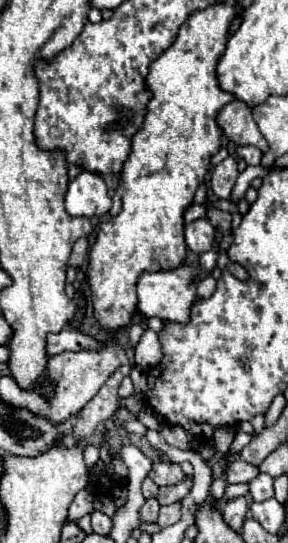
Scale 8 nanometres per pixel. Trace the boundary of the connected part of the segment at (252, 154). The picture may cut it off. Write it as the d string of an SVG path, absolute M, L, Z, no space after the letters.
M247 145L247 147L239 147L239 149L237 149L237 157L239 157L239 159L245 159L247 165L259 165L259 161L261 161L261 151L259 151L257 147Z

